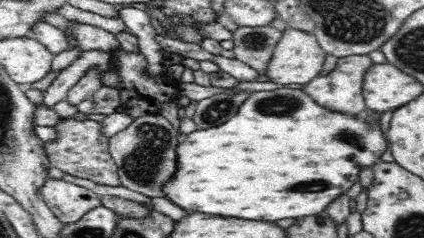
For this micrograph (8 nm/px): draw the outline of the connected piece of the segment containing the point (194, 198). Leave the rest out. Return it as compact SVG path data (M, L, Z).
M283 86L274 91L249 92L237 110L235 117L219 127L193 131L185 137L185 143L177 147L177 173L163 187L167 197L195 213L255 219L255 221L279 221L299 219L329 209L327 205L339 199L359 180L361 168L373 167L389 148L388 138L379 121L367 116L349 115L319 105L304 89Z

